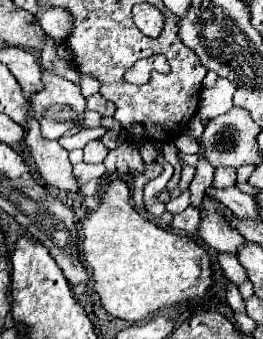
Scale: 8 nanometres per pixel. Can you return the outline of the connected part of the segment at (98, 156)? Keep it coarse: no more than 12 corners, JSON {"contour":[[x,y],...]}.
{"contour":[[101,140],[85,144],[85,162],[103,162],[109,150]]}

